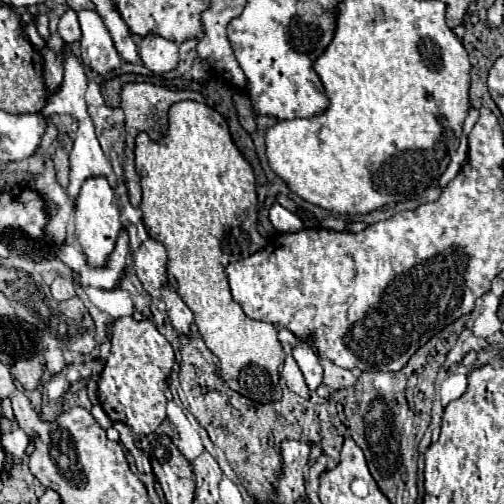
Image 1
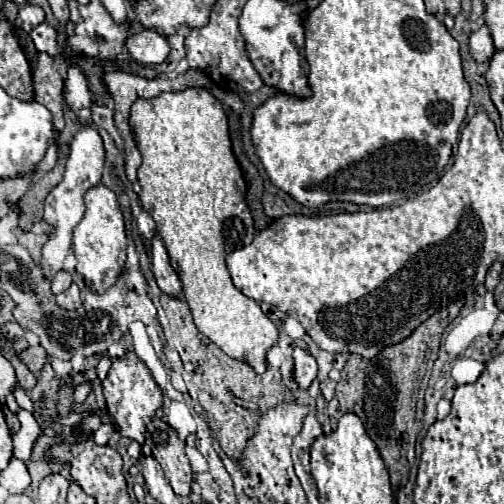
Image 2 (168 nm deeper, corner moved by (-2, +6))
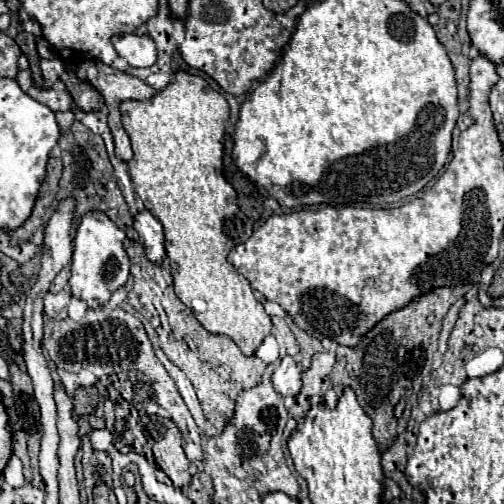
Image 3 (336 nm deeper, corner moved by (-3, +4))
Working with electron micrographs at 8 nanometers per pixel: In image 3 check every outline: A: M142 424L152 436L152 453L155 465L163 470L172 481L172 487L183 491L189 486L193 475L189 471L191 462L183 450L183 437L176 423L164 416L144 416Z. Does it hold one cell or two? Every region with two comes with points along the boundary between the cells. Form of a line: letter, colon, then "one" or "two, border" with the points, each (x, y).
A: one

